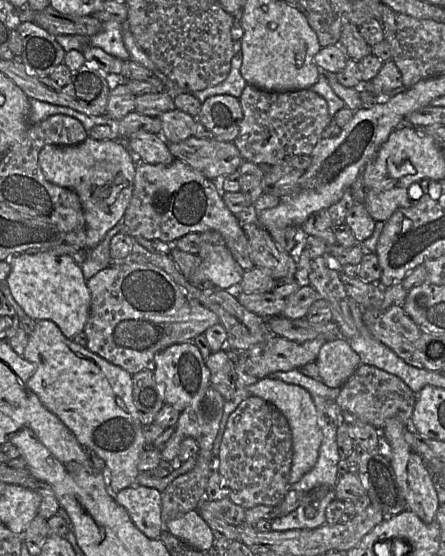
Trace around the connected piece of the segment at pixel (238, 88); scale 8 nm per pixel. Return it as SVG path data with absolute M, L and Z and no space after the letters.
M238 40L234 41L234 51L235 55L232 58L231 70L228 77L223 82L202 91L190 92L201 103L204 102L207 98L215 95L230 95L239 98L244 88L248 85L240 71L242 64L242 53L241 42L238 42Z

